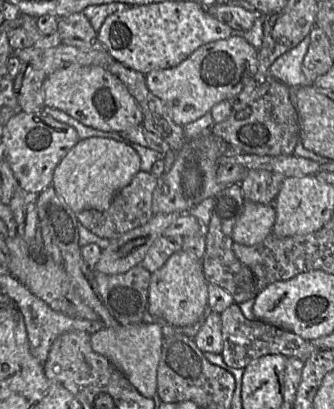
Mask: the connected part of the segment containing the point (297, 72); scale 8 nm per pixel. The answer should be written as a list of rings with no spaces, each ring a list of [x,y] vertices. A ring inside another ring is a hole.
[[[304,39],[295,48],[278,57],[270,67],[270,75],[290,88],[303,85],[315,85],[306,82],[302,64],[308,51],[309,39]]]

